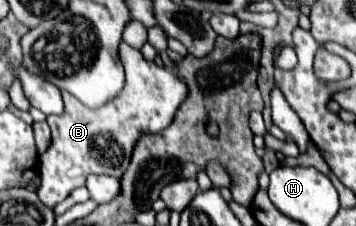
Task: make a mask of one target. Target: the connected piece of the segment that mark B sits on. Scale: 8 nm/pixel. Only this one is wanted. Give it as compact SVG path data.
M124 41L120 43L120 59L126 71L126 85L120 91L118 99L112 99L106 107L88 109L82 107L72 95L64 95L64 115L50 115L48 125L52 129L52 143L40 157L40 177L42 185L38 197L54 207L70 191L82 187L90 173L94 175L112 175L122 177L128 169L134 145L138 139L148 133L158 133L166 129L178 107L188 97L188 87L168 69L158 67L142 57L142 53Z

